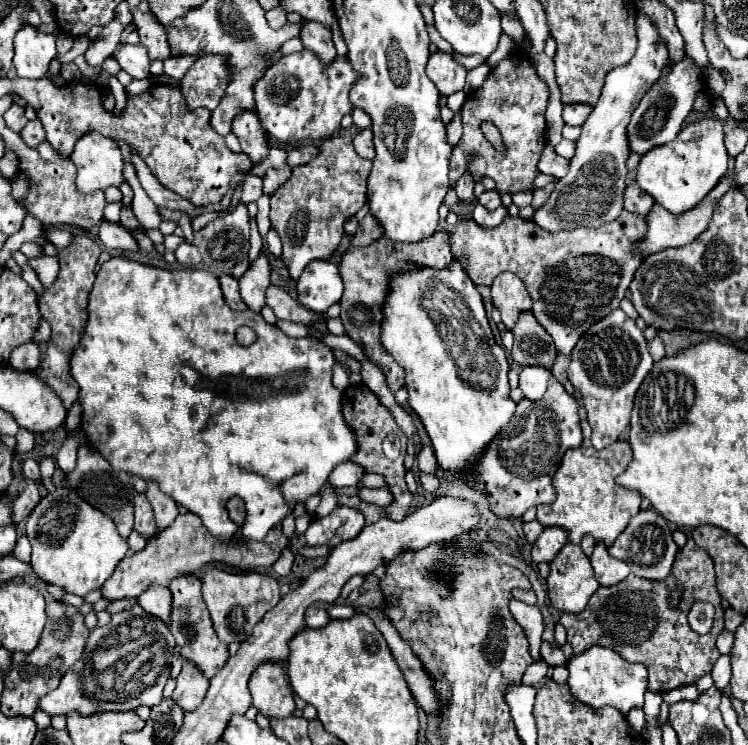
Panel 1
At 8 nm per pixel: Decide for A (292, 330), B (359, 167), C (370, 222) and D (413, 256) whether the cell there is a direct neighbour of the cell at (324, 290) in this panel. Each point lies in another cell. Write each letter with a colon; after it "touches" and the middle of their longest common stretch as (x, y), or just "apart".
A: apart
B: touches (309, 264)
C: apart
D: touches (342, 281)

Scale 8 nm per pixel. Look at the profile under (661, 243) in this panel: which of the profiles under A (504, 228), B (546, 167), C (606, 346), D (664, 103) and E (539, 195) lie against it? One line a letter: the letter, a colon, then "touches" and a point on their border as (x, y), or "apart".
A: touches (635, 241)
B: apart
C: apart
D: apart
E: apart

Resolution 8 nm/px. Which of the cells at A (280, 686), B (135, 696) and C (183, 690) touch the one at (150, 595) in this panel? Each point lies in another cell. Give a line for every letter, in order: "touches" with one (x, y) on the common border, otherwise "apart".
A: apart
B: touches (151, 614)
C: apart

